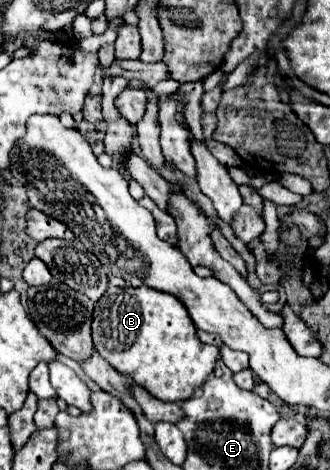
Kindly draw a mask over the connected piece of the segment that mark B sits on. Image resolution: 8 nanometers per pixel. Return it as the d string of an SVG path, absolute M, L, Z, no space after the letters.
M108 286L104 296L96 302L94 320L92 320L92 338L98 354L112 366L116 372L132 378L138 386L148 390L162 402L182 402L192 398L194 390L204 384L208 374L212 374L220 352L216 346L202 344L196 336L196 328L184 310L184 304L166 292L156 292L146 286Z

